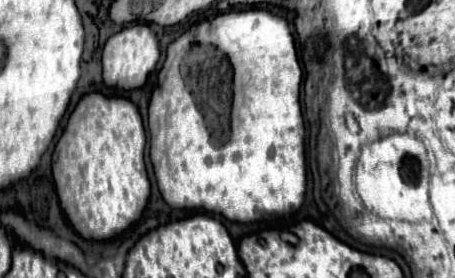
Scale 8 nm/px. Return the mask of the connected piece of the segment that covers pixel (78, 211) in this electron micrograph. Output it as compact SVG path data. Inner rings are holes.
M89 92L81 96L75 110L71 112L63 136L55 146L53 176L55 190L67 220L77 234L89 240L105 240L121 234L133 224L147 206L149 198L149 178L143 162L145 150L145 130L137 106L127 98L107 98L99 92Z

